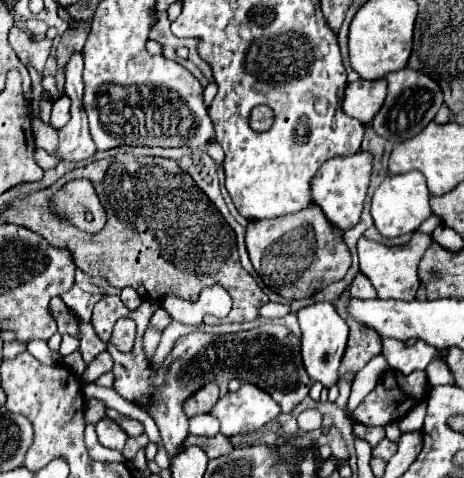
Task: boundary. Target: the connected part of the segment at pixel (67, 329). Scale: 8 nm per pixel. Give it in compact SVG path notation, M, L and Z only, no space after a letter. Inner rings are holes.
M53 298L49 308L53 312L53 318L57 320L59 332L79 338L79 318L73 314L73 310L61 298Z

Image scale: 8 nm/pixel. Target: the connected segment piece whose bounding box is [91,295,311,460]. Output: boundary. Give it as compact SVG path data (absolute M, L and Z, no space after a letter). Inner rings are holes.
M119 295L103 296L93 308L91 324L97 332L97 336L101 340L109 342L111 328L115 326L117 318L127 316L127 318L135 320L137 338L135 338L133 350L119 352L115 346L111 346L111 344L107 346L107 352L111 352L113 362L115 362L113 364L113 374L117 378L115 388L125 400L141 404L145 410L151 412L153 420L159 426L169 460L173 460L181 452L181 446L189 434L187 432L187 416L183 412L183 400L207 382L213 382L213 380L223 382L225 378L227 380L239 378L243 382L251 382L251 384L259 386L261 390L265 390L281 406L283 412L291 412L309 394L311 380L309 380L305 366L301 362L299 338L295 338L285 326L279 326L279 324L263 324L263 326L247 330L247 332L237 332L237 334L231 334L223 342L219 342L217 336L213 336L213 334L191 332L191 334L181 336L177 340L177 344L175 344L173 352L169 354L167 362L163 364L163 368L153 372L151 364L147 362L147 358L143 354L141 338L143 338L143 332L148 327L153 313L159 307L159 304L145 300L137 310L129 310L121 302ZM227 342L229 342L229 346L227 346ZM165 370L167 370L167 378L163 380Z

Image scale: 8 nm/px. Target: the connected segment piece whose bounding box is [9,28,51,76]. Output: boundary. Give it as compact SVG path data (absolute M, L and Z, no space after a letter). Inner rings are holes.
M11 28L9 32L9 42L17 54L17 58L23 64L31 64L39 76L43 76L43 66L51 50L51 40L35 40L33 36L25 34L21 28ZM27 40L27 42L25 42Z

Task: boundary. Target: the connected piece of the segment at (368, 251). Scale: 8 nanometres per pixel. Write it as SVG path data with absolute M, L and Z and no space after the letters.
M415 230L411 240L403 246L385 246L367 238L359 238L357 252L359 252L359 262L361 262L361 272L371 280L373 288L377 290L377 298L415 300L417 288L421 284L417 278L417 264L431 242L433 242L431 234L425 234L421 230Z

